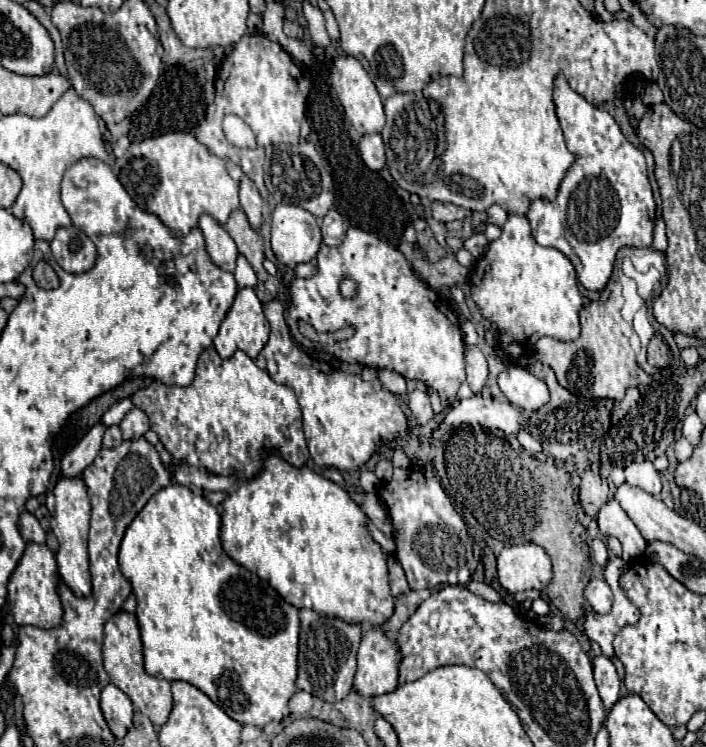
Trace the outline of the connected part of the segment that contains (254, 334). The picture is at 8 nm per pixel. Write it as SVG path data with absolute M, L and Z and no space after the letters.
M239 289L231 309L227 311L219 335L215 337L215 349L223 359L229 359L235 349L245 351L251 359L259 355L269 339L267 319L253 289Z

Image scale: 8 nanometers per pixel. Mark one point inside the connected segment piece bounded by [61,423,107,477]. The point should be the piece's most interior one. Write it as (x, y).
(83, 453)

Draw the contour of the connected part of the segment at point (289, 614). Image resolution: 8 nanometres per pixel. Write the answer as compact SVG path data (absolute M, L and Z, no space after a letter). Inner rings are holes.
M173 483L155 493L127 527L119 569L127 577L137 597L137 623L143 641L145 671L167 681L187 681L201 689L229 717L241 725L265 727L289 715L287 703L295 693L299 609L263 583L257 575L237 565L219 541L221 515L189 487Z

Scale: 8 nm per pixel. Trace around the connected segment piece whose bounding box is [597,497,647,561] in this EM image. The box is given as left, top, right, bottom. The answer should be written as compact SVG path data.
M613 497L603 505L603 509L597 515L597 521L599 531L603 535L613 535L621 541L625 561L633 561L643 553L643 547L647 547L647 541L643 539L643 535L639 535L635 523L629 519L629 515L619 507L619 503Z

